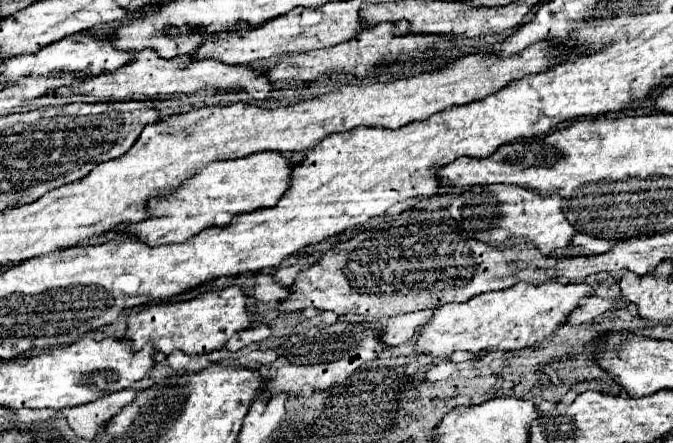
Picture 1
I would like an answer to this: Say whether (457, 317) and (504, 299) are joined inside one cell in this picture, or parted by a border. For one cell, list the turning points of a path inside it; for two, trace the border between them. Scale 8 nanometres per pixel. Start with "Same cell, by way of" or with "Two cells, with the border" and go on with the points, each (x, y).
Same cell, by way of (480, 313)

